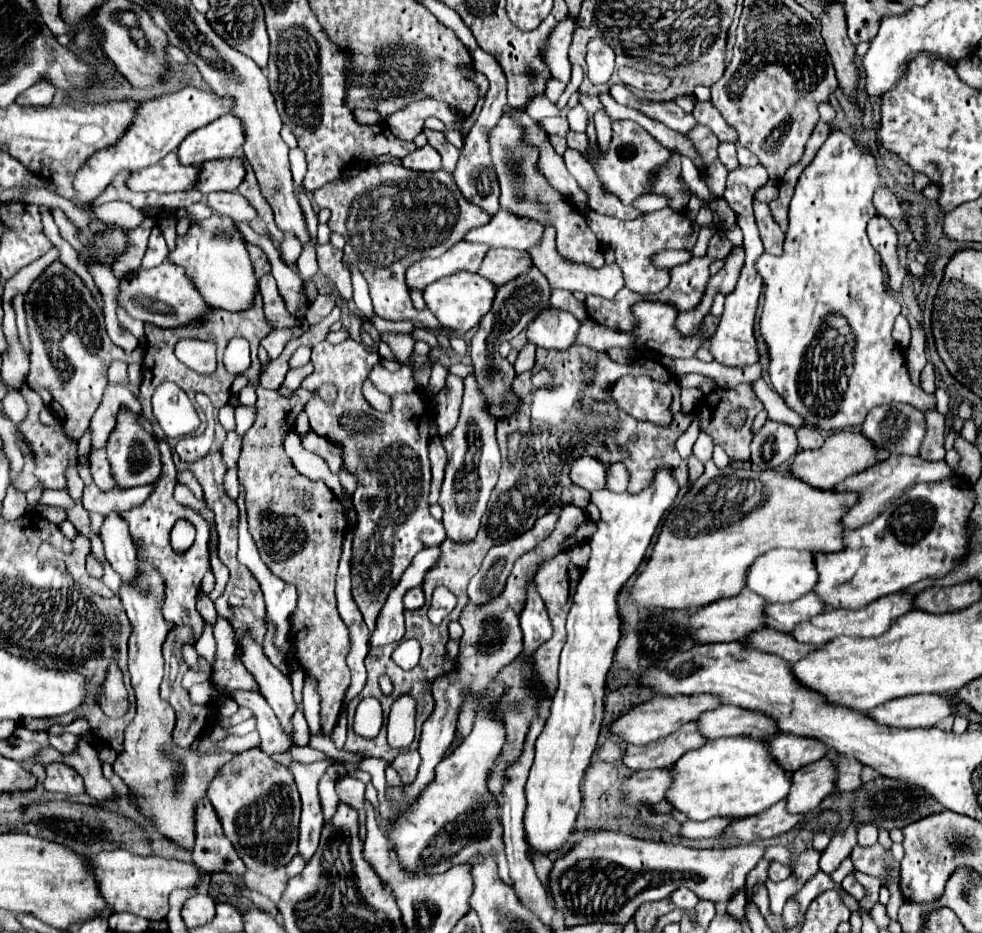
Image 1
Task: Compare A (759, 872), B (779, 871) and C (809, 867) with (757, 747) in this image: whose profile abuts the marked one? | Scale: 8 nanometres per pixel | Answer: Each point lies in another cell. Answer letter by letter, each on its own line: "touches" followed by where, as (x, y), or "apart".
A: apart
B: apart
C: apart

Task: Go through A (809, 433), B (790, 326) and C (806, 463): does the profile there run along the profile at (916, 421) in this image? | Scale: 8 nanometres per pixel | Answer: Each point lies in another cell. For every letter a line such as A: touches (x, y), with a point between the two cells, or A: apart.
A: apart
B: touches (892, 403)
C: touches (869, 440)

